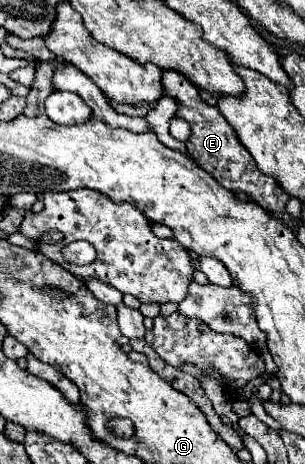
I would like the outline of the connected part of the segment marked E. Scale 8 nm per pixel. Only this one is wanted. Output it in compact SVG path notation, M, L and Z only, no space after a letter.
M163 71L163 93L177 101L179 109L175 115L183 117L191 125L191 139L187 143L187 149L199 167L211 173L225 189L245 191L247 195L253 197L257 205L261 205L267 211L277 213L285 209L289 195L279 187L279 181L271 179L269 175L263 175L255 167L255 159L251 159L251 153L237 139L233 127L225 121L225 117L219 113L216 106L207 105L199 97L199 89L193 87L189 79L183 79L183 75L179 75L177 71Z

